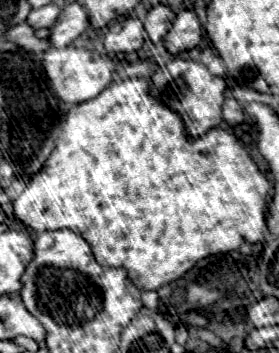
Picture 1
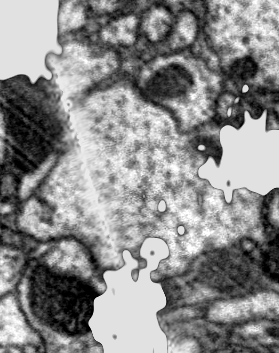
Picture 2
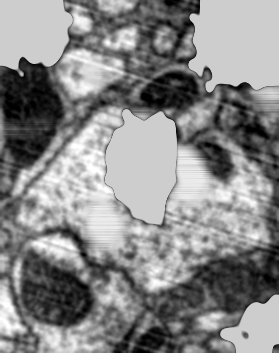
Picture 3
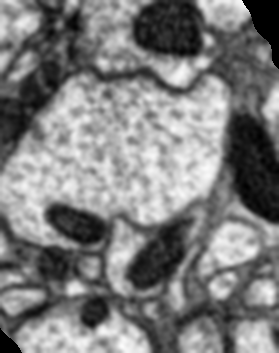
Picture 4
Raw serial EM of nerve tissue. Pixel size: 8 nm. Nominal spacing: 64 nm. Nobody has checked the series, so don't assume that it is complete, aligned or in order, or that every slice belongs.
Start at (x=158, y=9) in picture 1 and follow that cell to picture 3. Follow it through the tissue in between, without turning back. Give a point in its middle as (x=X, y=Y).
(x=165, y=39)

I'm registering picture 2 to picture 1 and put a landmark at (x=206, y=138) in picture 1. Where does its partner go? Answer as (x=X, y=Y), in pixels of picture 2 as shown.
(x=203, y=131)

